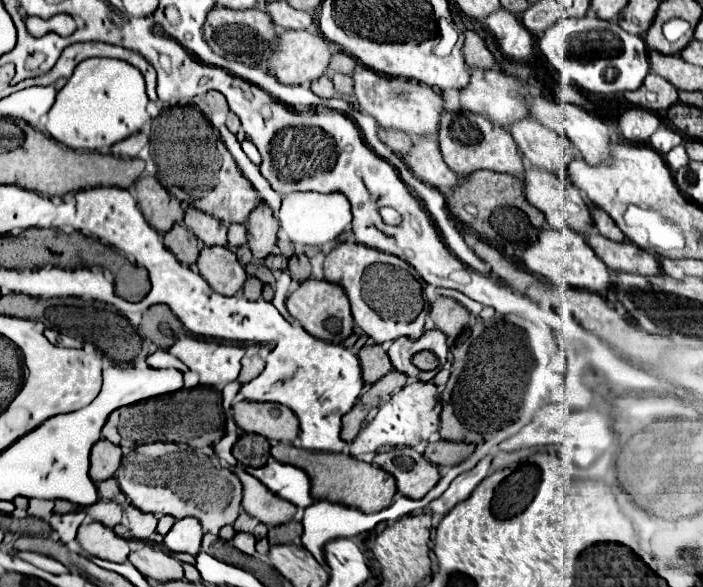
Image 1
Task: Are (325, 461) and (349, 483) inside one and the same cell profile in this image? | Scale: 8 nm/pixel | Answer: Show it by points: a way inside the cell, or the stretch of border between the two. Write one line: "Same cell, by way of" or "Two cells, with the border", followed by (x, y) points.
Same cell, by way of (335, 475)

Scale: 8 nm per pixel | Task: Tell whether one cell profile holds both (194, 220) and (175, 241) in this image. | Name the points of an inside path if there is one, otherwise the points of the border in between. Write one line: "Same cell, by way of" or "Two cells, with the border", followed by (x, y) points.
Two cells, with the border (182, 221), (182, 223), (193, 234), (195, 234), (195, 236), (200, 240), (200, 243), (202, 243), (202, 245)

